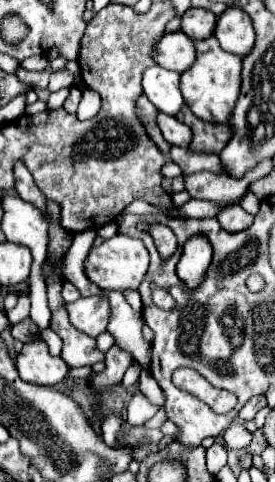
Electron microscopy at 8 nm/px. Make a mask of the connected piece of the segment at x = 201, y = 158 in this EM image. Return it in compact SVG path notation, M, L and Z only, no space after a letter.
M170 148L170 158L182 168L184 176L196 174L196 172L214 172L220 174L220 156L212 156L206 152L192 152L192 148Z

